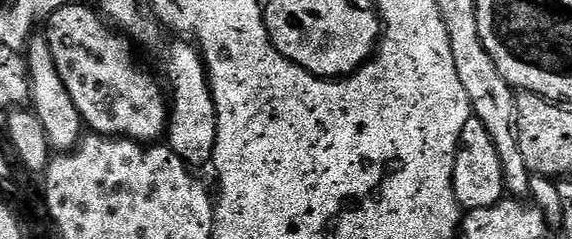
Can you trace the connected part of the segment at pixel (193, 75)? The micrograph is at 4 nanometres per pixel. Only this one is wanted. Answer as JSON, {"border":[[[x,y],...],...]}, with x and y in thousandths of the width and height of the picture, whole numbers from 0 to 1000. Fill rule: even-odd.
{"border":[[[304,172],[299,197],[290,197],[283,213],[283,247],[290,268],[283,280],[281,326],[290,326],[288,360],[297,360],[295,393],[301,410],[295,418],[297,510],[294,519],[294,611],[327,690],[341,690],[339,682],[365,686],[374,657],[374,611],[378,607],[378,540],[381,536],[381,494],[378,490],[378,439],[374,410],[367,397],[367,335],[360,310],[360,272],[353,259],[351,226],[337,176],[332,172]]]}

